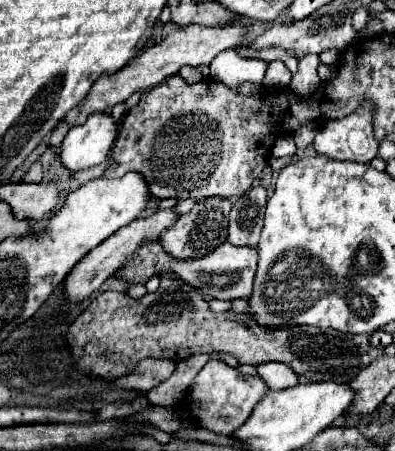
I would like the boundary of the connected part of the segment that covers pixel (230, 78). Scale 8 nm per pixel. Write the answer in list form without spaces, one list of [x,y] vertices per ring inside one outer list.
[[[234,49],[220,53],[210,63],[210,77],[224,81],[224,85],[230,85],[234,91],[240,83],[252,81],[262,83],[268,64],[262,59],[244,59]]]

